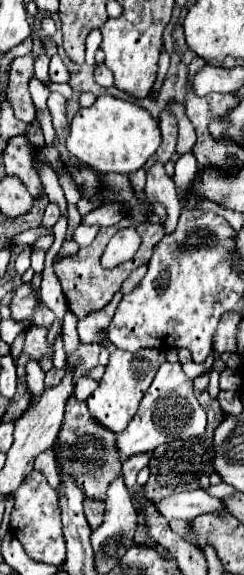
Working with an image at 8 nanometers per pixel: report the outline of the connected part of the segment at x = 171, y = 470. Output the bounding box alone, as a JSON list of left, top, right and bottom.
[139,393,225,501]

